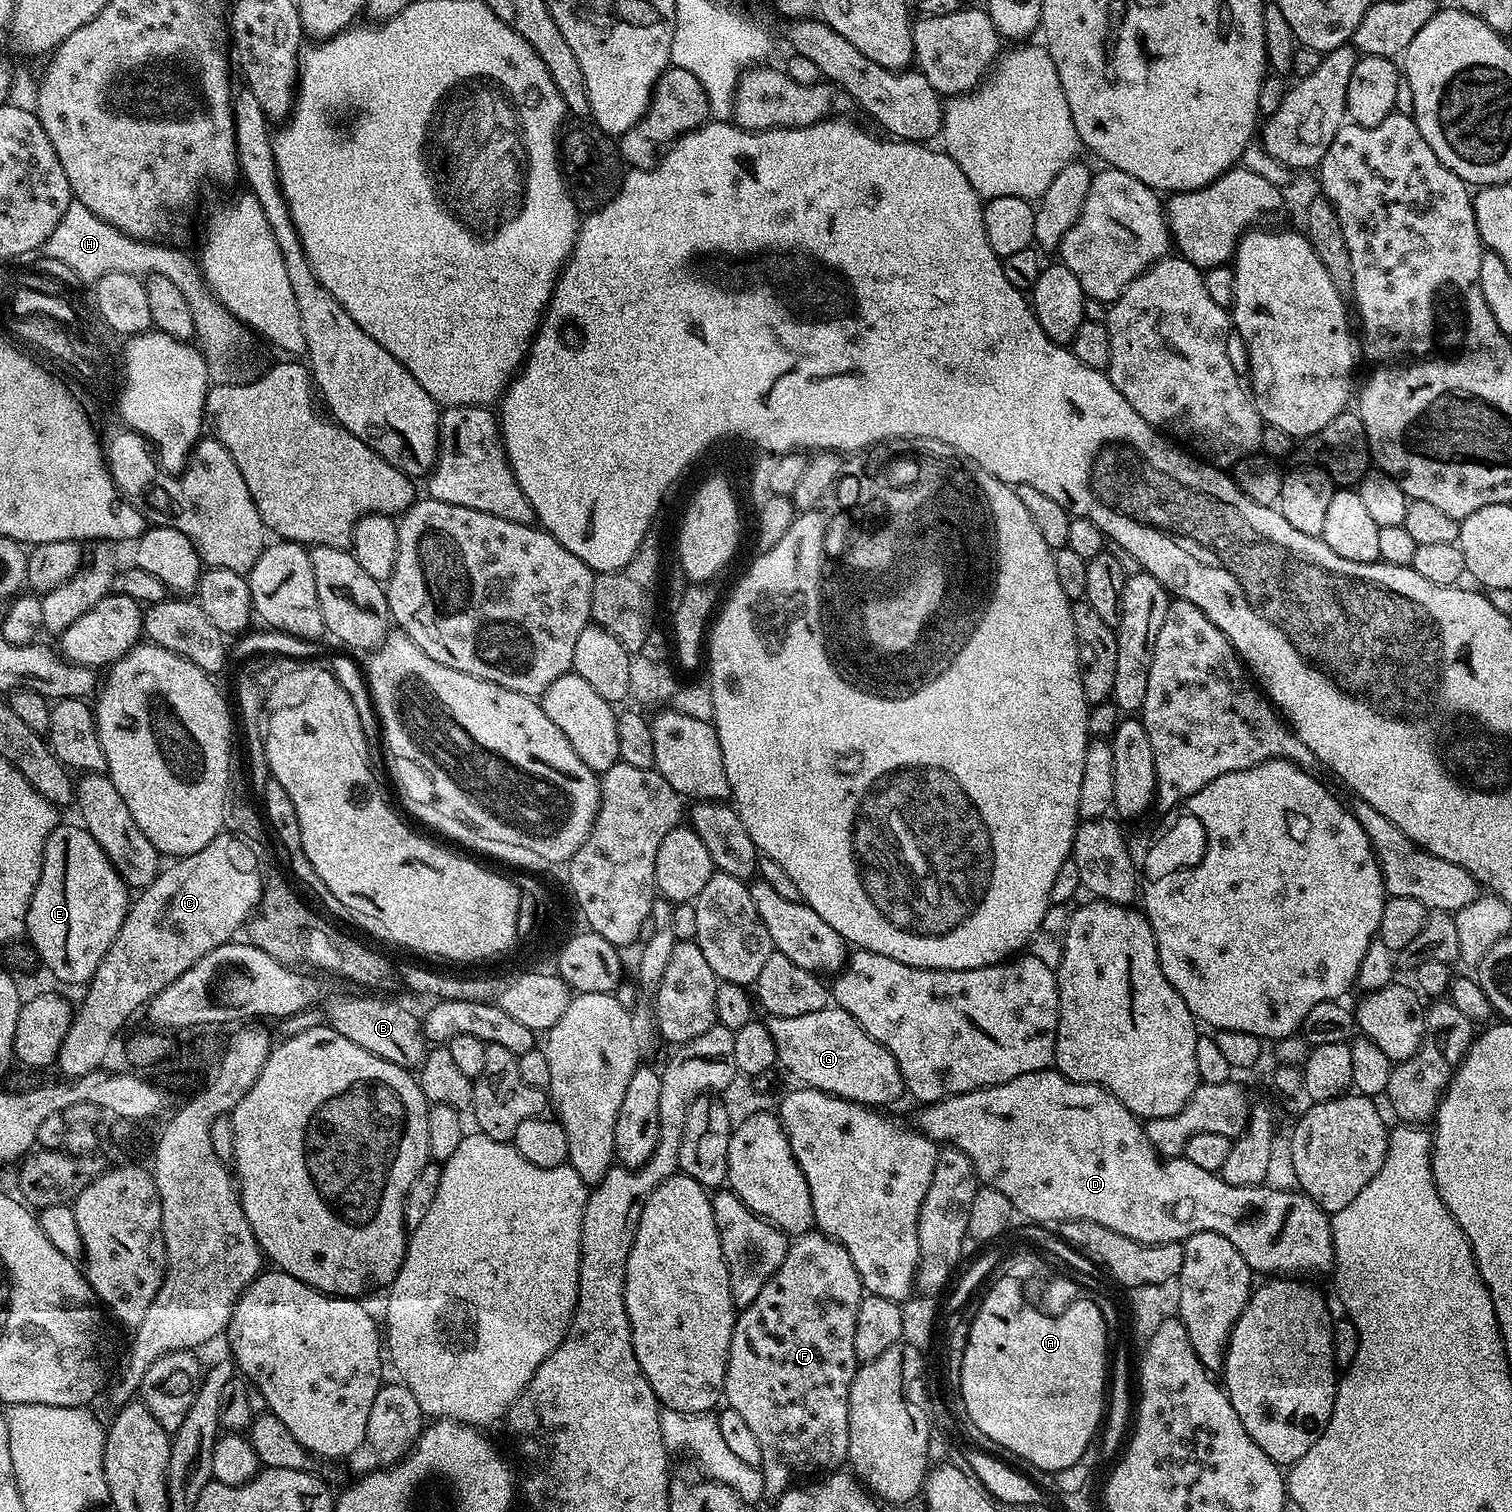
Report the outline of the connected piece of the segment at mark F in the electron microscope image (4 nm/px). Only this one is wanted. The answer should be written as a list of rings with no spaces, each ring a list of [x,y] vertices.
[[[813,1230],[804,1232],[789,1243],[786,1258],[782,1258],[782,1266],[778,1266],[778,1270],[770,1278],[770,1282],[766,1282],[766,1286],[762,1286],[758,1298],[754,1298],[754,1302],[750,1302],[750,1306],[746,1306],[737,1315],[728,1351],[723,1399],[726,1401],[727,1407],[738,1410],[739,1416],[750,1426],[754,1438],[758,1438],[758,1446],[762,1449],[765,1497],[779,1498],[783,1492],[793,1487],[792,1475],[795,1472],[808,1472],[811,1468],[836,1470],[847,1461],[848,1399],[850,1398],[850,1386],[854,1382],[858,1367],[854,1350],[854,1326],[858,1326],[858,1306],[864,1300],[865,1295],[864,1284],[860,1281],[858,1270],[854,1270],[854,1261],[851,1260],[850,1254],[846,1254],[844,1245],[839,1244],[837,1240],[830,1239],[824,1232]]]

